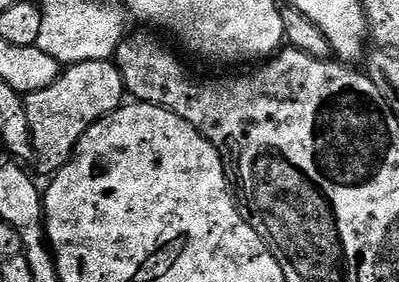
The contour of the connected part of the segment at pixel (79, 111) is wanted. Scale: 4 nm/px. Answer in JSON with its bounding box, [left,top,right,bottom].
[24,59,126,177]

